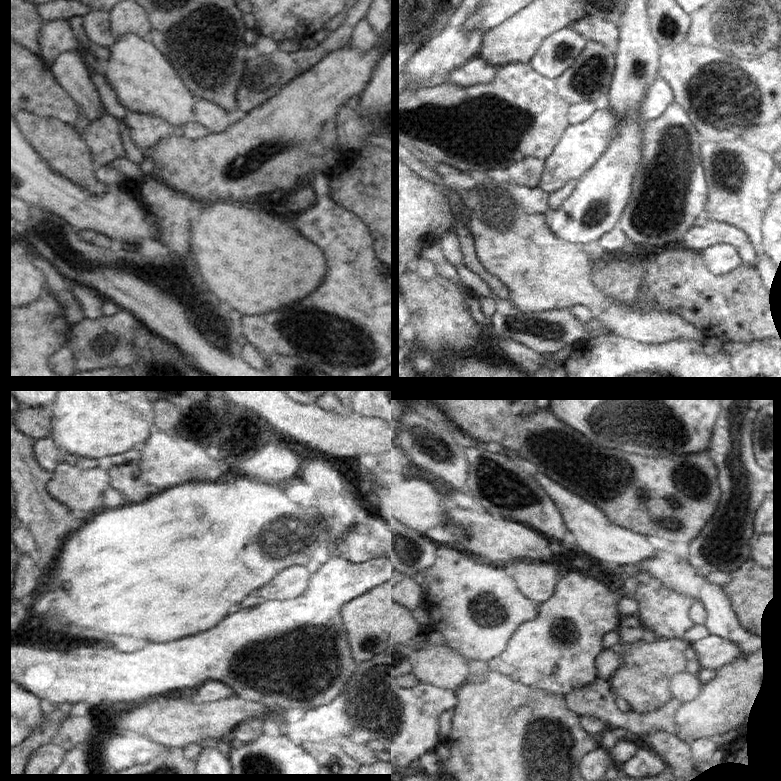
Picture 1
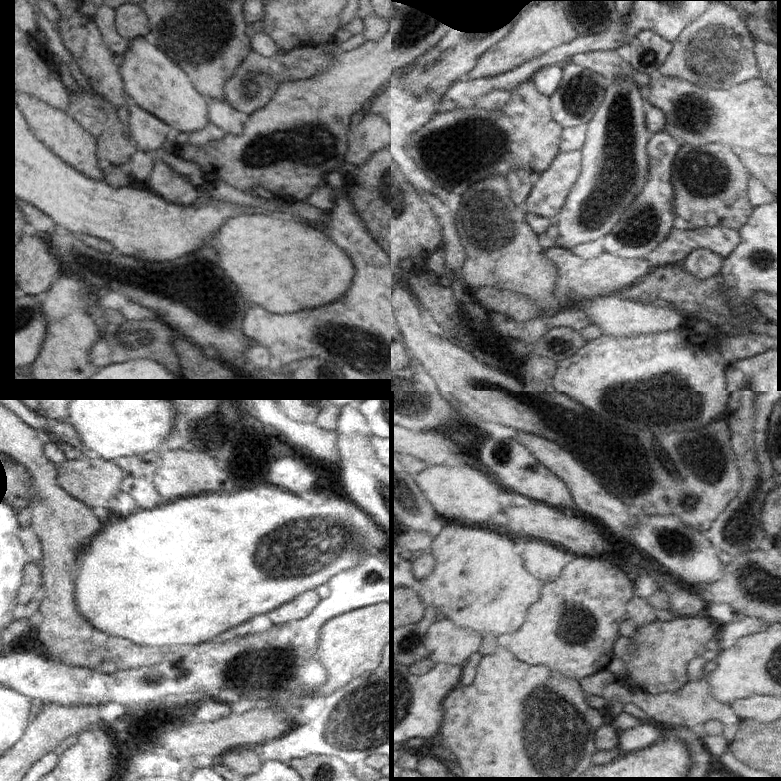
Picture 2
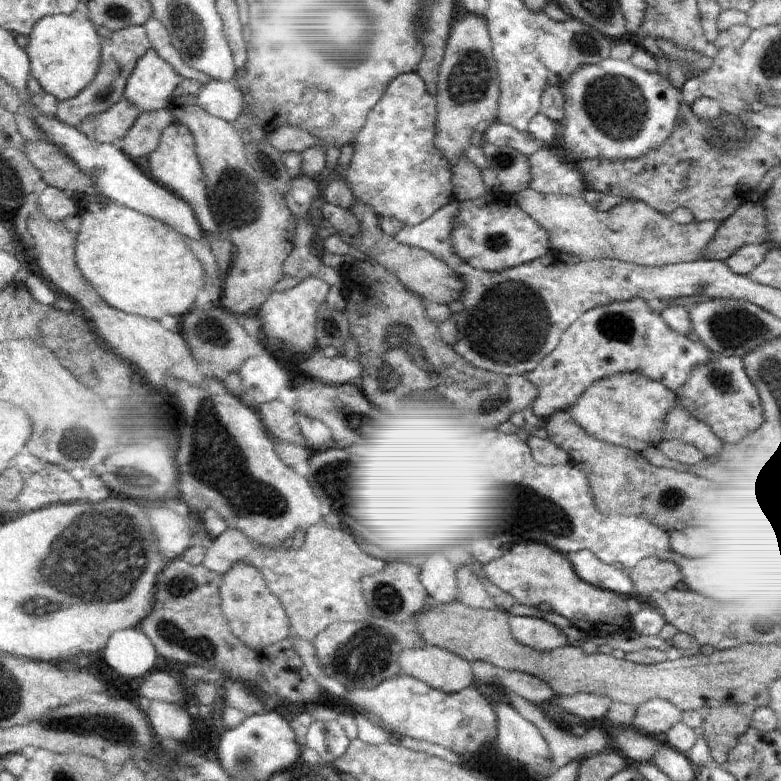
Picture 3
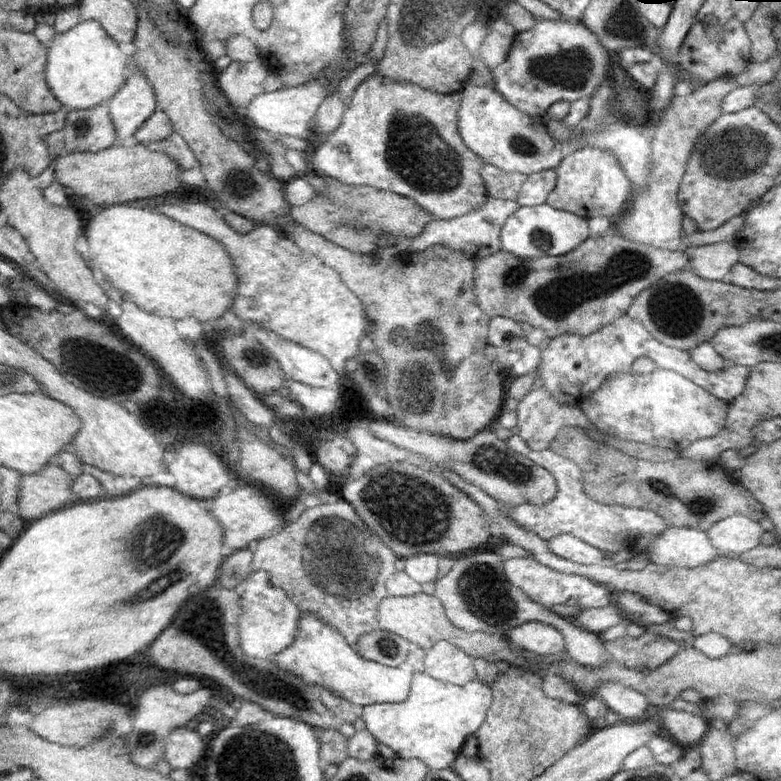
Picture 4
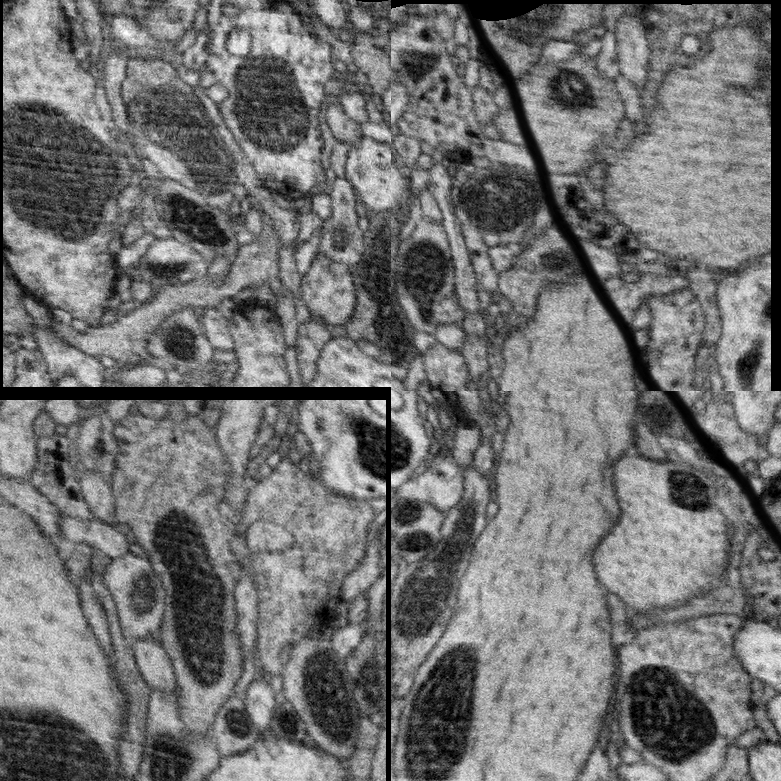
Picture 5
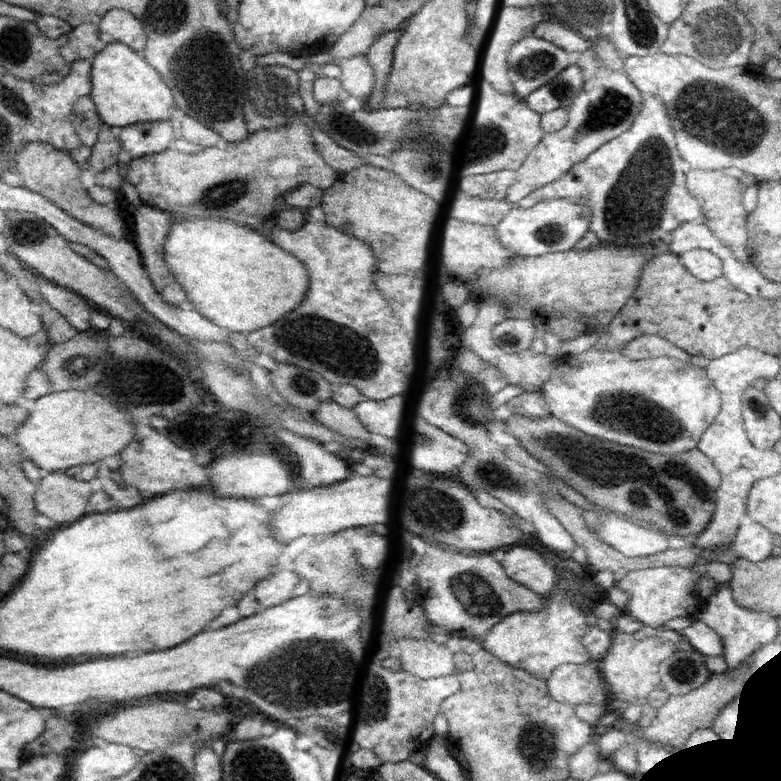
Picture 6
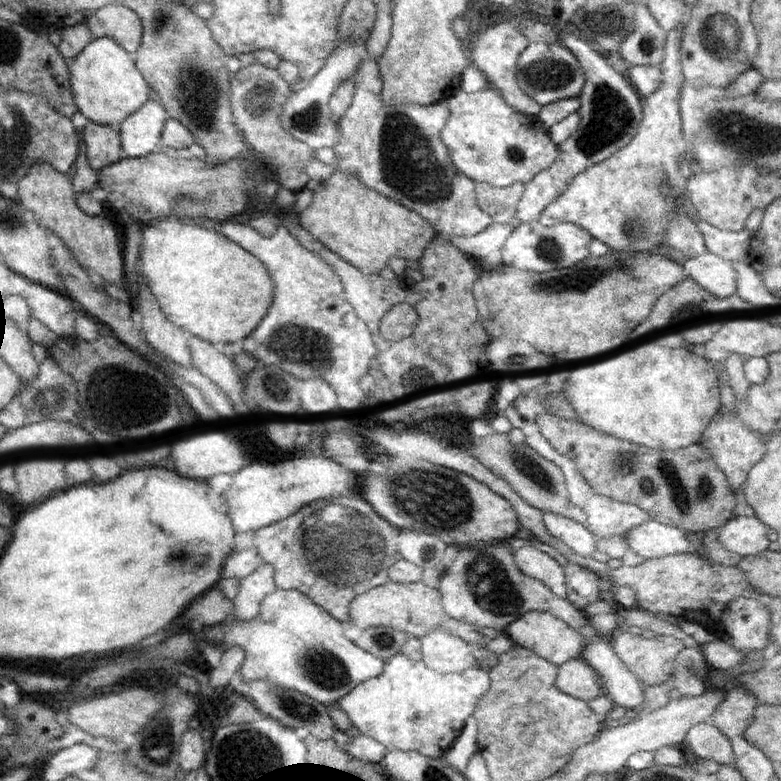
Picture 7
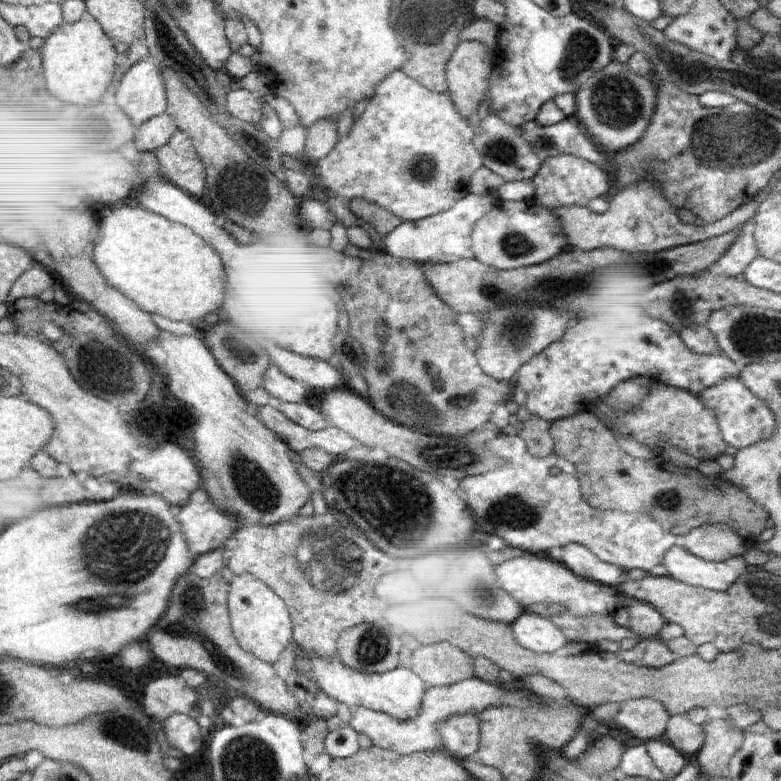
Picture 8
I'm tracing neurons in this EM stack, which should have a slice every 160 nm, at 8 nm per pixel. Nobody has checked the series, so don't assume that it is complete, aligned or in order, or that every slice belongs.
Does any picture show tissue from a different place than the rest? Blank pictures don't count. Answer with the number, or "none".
5

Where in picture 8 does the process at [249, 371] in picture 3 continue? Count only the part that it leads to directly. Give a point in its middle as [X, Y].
[283, 389]

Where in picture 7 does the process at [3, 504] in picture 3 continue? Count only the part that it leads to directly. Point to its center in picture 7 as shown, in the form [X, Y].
[37, 473]

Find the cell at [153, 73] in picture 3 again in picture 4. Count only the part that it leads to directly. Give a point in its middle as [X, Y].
[136, 103]

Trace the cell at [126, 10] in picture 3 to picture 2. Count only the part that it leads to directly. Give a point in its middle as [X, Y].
[131, 21]

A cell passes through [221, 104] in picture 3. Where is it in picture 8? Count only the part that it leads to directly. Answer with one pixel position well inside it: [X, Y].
[244, 105]

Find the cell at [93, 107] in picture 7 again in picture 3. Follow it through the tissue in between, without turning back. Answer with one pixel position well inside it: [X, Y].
[64, 51]

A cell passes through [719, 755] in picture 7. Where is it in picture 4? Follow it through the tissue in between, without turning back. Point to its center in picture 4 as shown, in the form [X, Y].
[687, 729]

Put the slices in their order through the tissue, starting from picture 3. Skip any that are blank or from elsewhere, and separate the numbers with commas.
3, 8, 4, 7, 6, 1, 2

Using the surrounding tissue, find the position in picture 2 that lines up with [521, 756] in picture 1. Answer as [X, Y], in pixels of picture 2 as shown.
[528, 734]

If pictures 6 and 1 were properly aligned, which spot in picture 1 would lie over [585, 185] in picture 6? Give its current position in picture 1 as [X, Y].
[606, 174]

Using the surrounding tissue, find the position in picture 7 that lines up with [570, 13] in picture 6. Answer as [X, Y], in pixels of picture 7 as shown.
[583, 22]

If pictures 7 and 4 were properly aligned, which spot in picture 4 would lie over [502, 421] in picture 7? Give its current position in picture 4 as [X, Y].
[503, 433]

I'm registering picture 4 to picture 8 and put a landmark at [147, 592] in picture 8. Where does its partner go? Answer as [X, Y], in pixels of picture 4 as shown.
[150, 593]

